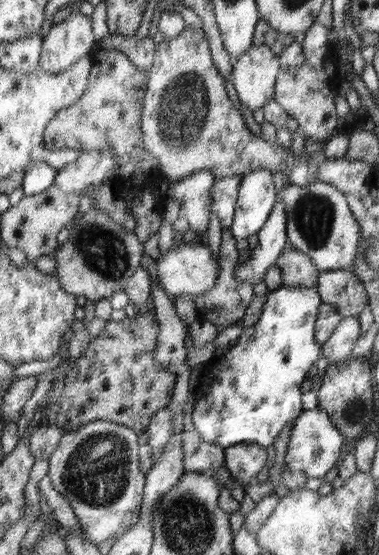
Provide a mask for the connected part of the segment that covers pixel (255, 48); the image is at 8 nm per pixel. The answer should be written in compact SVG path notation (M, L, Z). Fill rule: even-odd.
M254 42L245 54L235 58L233 65L233 86L239 100L249 110L263 108L266 102L274 100L274 86L281 70L279 55Z

